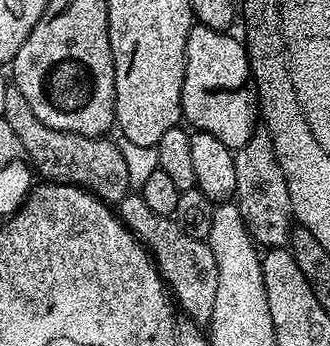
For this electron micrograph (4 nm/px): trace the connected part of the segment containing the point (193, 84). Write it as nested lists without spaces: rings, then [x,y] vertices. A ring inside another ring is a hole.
[[[193,25],[184,53],[180,112],[183,121],[193,131],[210,132],[210,136],[222,140],[226,148],[236,151],[250,140],[258,128],[260,107],[256,100],[256,85],[252,82],[248,52],[239,37],[231,38],[230,35],[223,30]]]

